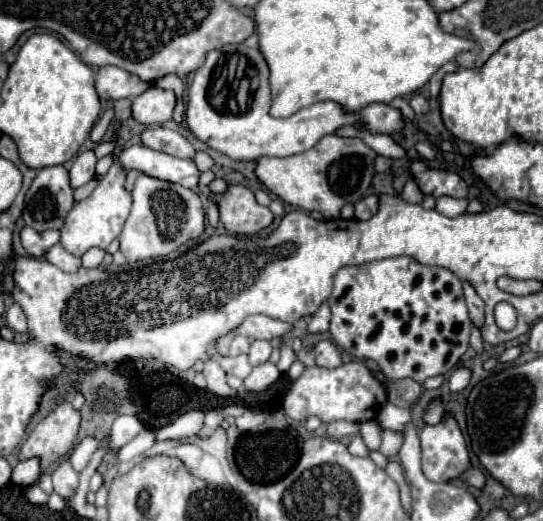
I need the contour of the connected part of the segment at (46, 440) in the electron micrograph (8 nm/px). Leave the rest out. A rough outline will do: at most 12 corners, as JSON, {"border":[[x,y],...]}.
{"border":[[61,402],[19,450],[39,458],[41,476],[73,450],[79,412]]}

